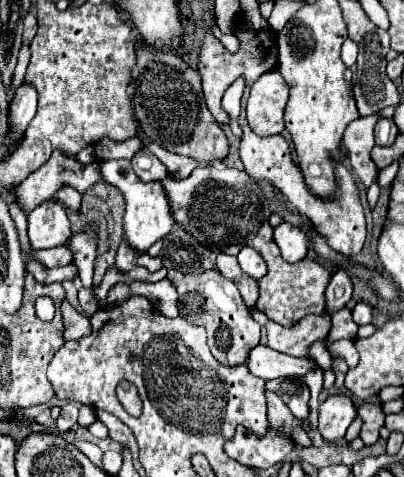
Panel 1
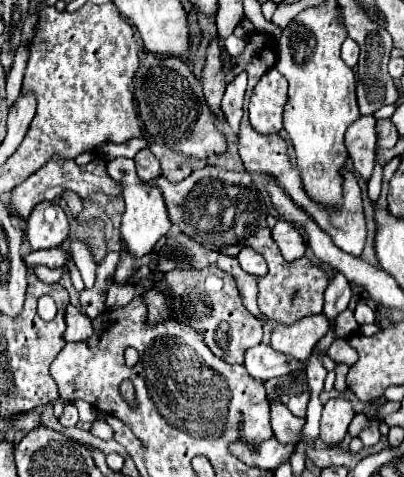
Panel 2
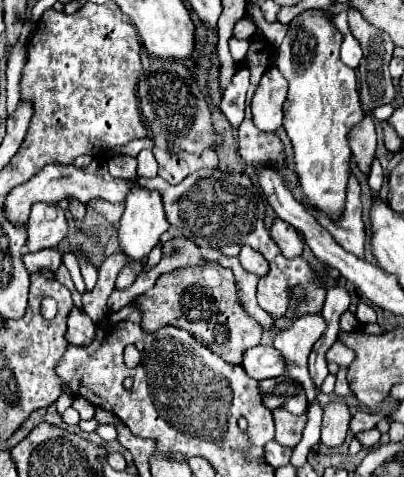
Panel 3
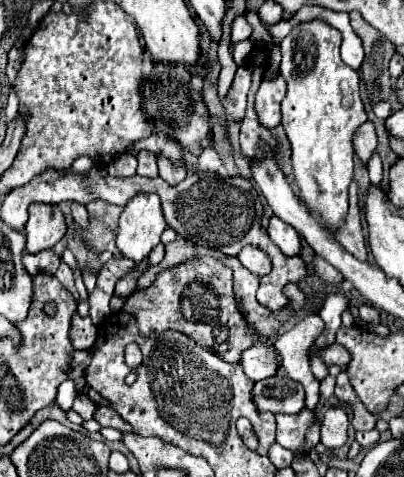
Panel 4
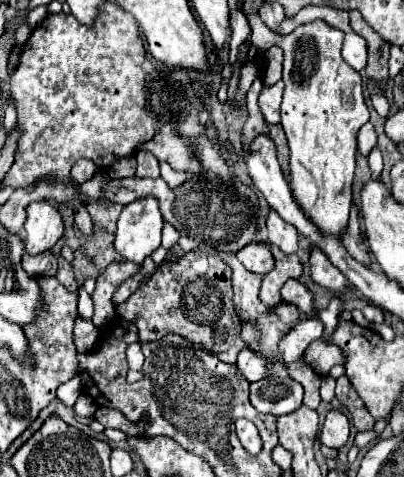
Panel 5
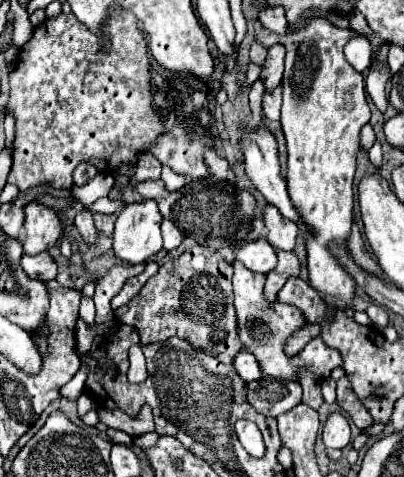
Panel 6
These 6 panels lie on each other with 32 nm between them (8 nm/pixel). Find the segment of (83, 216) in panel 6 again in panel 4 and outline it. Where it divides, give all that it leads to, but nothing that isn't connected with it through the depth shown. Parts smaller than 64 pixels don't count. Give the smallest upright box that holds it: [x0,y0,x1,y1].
[72,202,88,226]

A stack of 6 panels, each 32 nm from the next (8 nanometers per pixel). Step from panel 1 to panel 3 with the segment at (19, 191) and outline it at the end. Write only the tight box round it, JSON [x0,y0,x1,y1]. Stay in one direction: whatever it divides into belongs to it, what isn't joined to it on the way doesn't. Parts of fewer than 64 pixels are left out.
[4,158,130,226]

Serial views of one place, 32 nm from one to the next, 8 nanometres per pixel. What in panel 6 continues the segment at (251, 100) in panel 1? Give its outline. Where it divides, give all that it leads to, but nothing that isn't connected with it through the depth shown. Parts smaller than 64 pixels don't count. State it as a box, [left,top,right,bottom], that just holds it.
[262,84,282,120]

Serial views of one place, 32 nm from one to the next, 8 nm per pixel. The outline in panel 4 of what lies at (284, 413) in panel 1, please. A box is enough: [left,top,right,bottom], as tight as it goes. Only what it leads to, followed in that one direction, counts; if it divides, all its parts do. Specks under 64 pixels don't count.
[276,408,312,452]

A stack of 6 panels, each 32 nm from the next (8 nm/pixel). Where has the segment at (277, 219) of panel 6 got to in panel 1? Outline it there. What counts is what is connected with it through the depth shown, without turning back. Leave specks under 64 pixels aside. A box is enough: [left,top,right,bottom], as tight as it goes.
[274,222,308,264]

